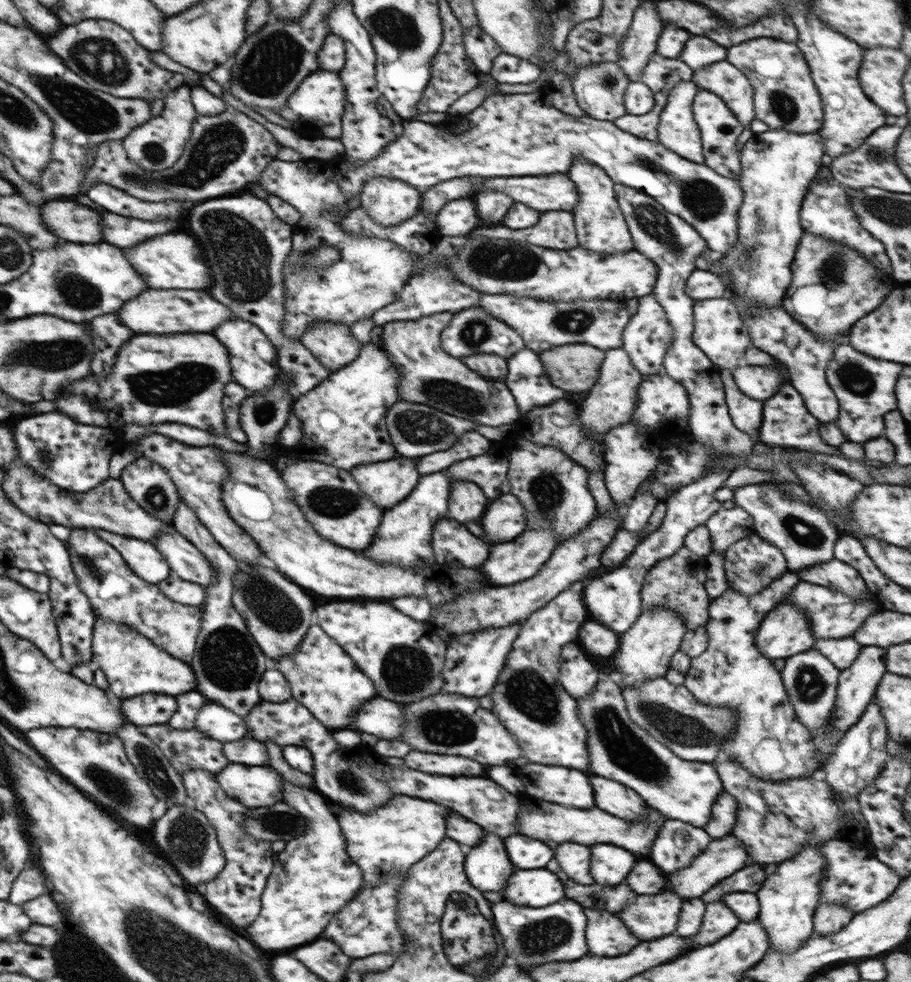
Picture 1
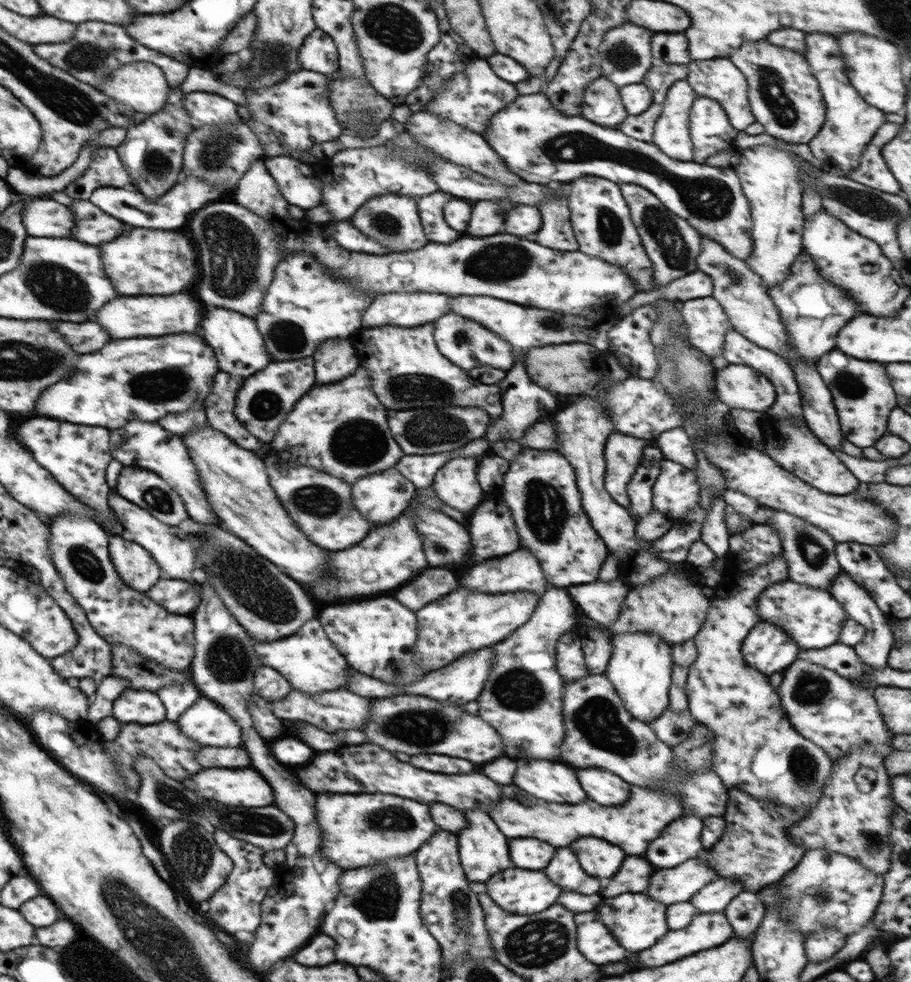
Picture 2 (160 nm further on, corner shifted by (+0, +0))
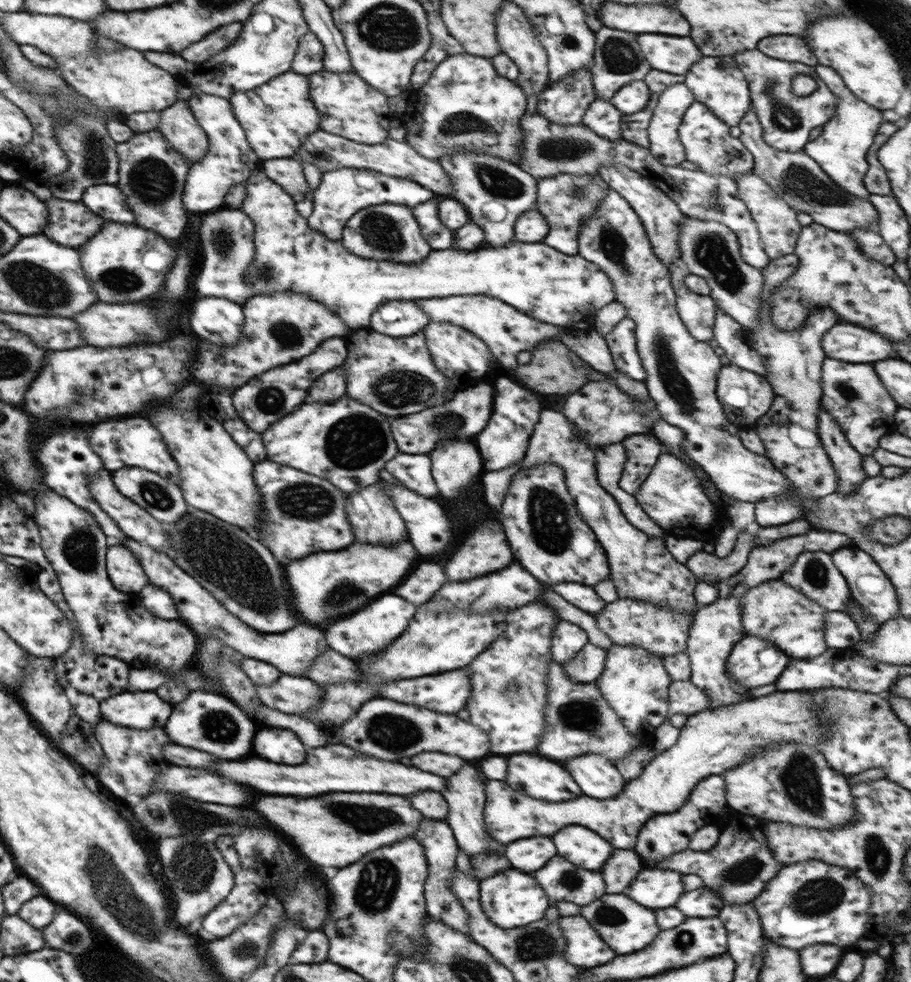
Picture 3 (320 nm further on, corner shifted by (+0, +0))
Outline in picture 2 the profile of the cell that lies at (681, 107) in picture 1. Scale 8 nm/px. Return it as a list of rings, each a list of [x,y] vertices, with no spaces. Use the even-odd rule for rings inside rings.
[[[676,81],[668,89],[662,114],[653,130],[652,143],[670,158],[682,162],[693,160],[694,145],[691,141],[689,116],[697,96],[688,81]]]

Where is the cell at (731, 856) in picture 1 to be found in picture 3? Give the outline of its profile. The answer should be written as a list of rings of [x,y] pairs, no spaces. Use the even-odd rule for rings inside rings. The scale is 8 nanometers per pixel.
[[[642,868],[624,894],[648,909],[660,909],[675,907],[685,892],[679,872]]]

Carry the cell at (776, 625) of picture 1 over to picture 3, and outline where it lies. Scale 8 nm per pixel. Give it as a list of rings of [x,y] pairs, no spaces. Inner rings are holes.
[[[745,635],[728,655],[727,676],[746,689],[775,684],[790,659],[766,638]]]

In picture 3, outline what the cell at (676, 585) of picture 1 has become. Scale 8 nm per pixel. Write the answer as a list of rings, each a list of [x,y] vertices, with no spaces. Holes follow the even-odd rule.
[[[618,598],[606,603],[599,613],[594,615],[597,627],[609,636],[614,645],[639,646],[660,658],[672,656],[687,649],[688,631],[696,610],[677,612],[671,606],[644,602],[635,598]]]

